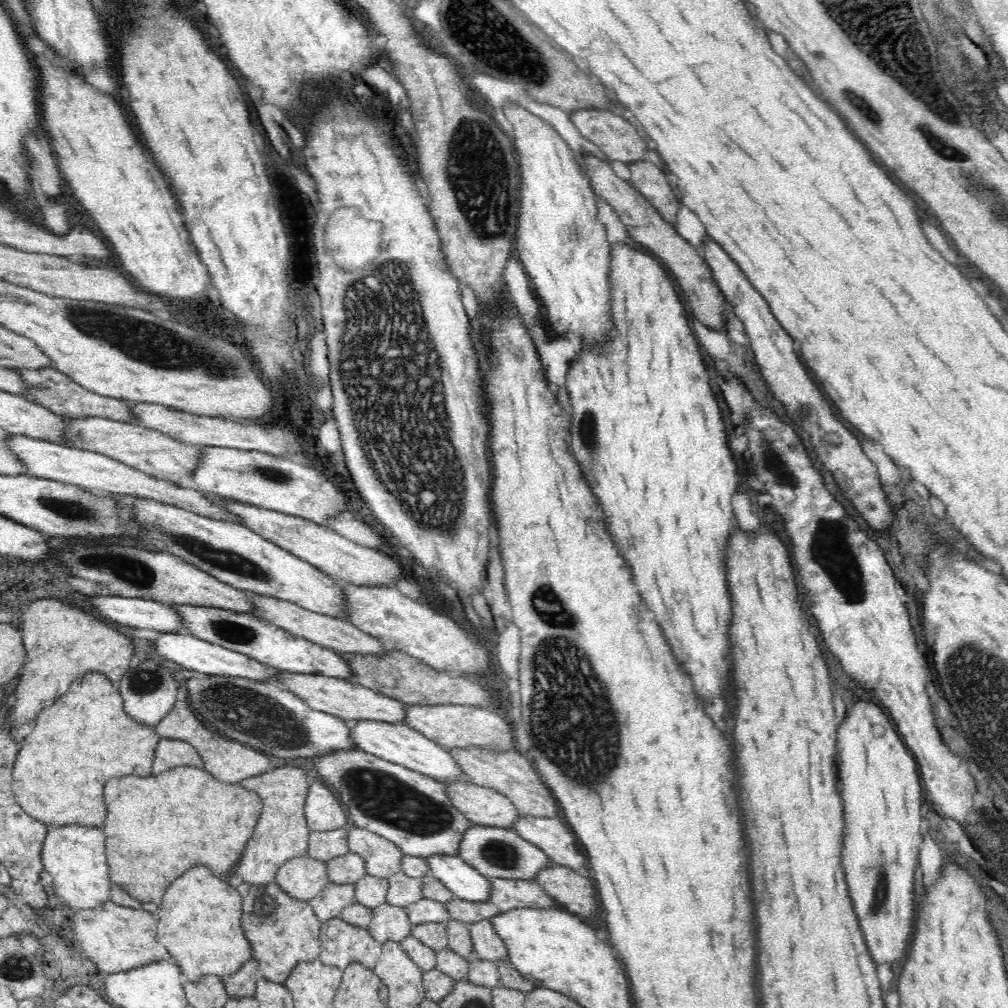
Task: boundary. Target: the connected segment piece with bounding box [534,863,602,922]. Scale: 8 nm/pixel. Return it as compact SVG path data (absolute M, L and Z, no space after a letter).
M550 864L548 868L542 868L534 880L560 905L560 908L582 921L588 922L592 916L598 914L598 910L602 910L597 889L592 885L592 881L567 866Z

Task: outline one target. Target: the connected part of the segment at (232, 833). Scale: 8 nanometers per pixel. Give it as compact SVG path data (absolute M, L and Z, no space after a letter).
M190 765L148 777L128 775L108 780L104 800L108 814L102 830L106 832L111 882L143 903L157 905L164 890L194 864L204 864L214 874L228 875L226 872L242 858L263 806L258 793L236 783L224 784Z

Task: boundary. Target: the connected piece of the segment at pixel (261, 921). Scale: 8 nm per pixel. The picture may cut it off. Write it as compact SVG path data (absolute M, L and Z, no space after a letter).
M276 882L252 885L244 897L241 927L258 961L260 977L274 983L284 984L298 963L322 956L322 923L309 901L288 895Z

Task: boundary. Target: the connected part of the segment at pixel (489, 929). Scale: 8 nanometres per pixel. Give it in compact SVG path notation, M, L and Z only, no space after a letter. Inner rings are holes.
M490 919L479 920L477 923L468 923L467 927L471 934L473 947L480 959L497 961L508 958L507 946L496 933Z

